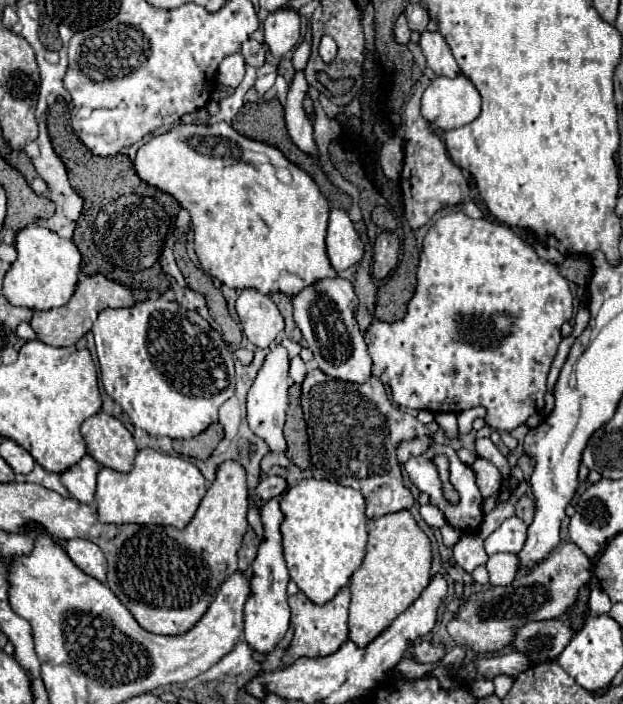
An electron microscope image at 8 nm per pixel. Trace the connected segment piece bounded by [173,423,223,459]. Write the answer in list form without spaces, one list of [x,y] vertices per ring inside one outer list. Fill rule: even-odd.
[[[211,423],[201,435],[195,435],[191,439],[175,439],[173,449],[185,457],[207,459],[221,439],[223,439],[223,427],[219,423]]]

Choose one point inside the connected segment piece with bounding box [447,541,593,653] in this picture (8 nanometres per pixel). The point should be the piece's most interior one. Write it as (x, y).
(486, 623)

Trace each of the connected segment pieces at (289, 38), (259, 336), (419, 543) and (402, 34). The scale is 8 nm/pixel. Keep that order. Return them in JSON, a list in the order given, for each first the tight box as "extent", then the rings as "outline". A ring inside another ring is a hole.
[{"extent":[265,11,301,57],"outline":[[[279,11],[269,13],[265,19],[265,43],[275,57],[283,57],[295,45],[301,37],[301,19],[295,11]]]},{"extent":[235,287,283,347],"outline":[[[249,287],[249,289],[243,289],[237,297],[237,303],[235,303],[235,311],[239,315],[239,321],[243,325],[243,333],[247,335],[247,339],[255,345],[255,347],[269,347],[271,341],[283,331],[283,317],[277,309],[277,305],[271,301],[269,295],[261,295],[257,289]]]},{"extent":[349,509,431,647],"outline":[[[403,509],[383,515],[369,525],[369,541],[361,567],[351,577],[349,639],[365,647],[383,633],[427,587],[431,579],[431,541],[419,529],[413,515]]]},{"extent":[393,15,411,45],"outline":[[[401,15],[401,17],[397,19],[393,33],[395,33],[395,41],[397,41],[397,43],[401,43],[401,45],[407,45],[407,43],[409,43],[409,35],[411,35],[411,31],[409,31],[409,27],[407,27],[405,15]]]}]

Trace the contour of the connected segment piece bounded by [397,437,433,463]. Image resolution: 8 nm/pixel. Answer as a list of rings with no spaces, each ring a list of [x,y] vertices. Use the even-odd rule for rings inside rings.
[[[417,437],[417,439],[413,439],[413,441],[405,441],[405,443],[401,443],[401,445],[399,445],[399,449],[397,449],[399,463],[405,463],[407,459],[411,459],[411,457],[417,457],[417,455],[425,453],[425,451],[429,449],[429,445],[431,445],[431,443],[433,443],[433,439],[431,439],[431,437]]]

